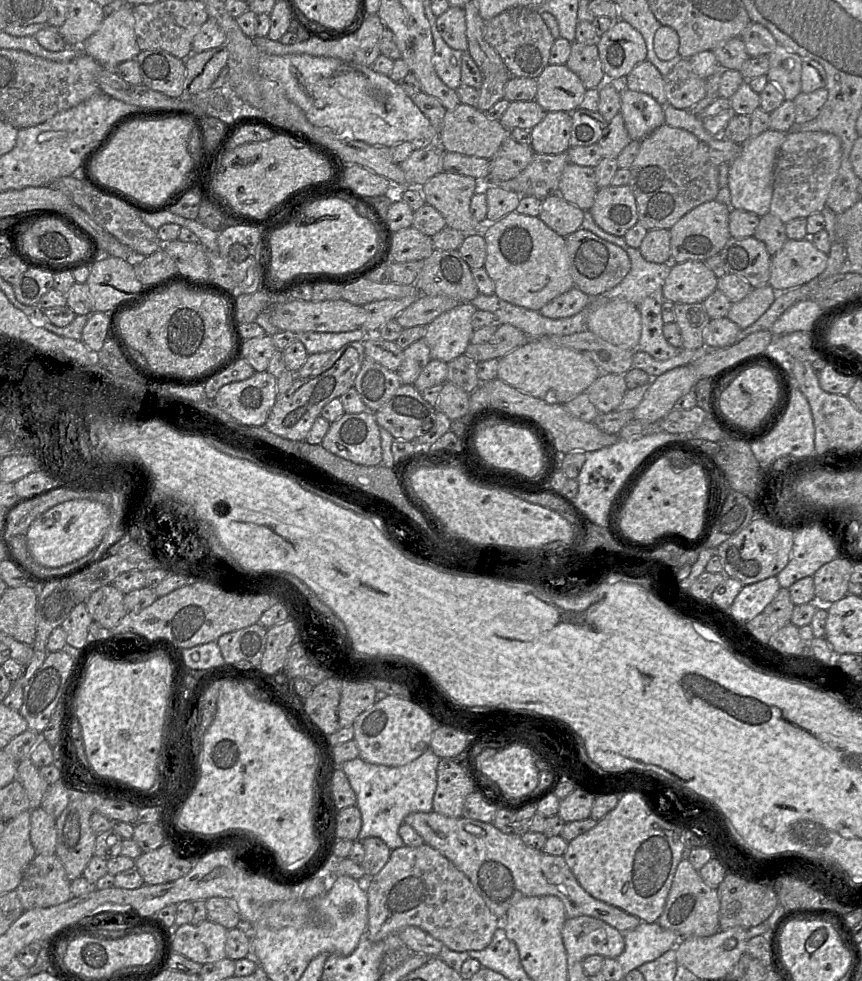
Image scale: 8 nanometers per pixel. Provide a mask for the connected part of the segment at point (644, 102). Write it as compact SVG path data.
M621 85L621 112L632 140L642 140L665 123L663 106L652 96Z

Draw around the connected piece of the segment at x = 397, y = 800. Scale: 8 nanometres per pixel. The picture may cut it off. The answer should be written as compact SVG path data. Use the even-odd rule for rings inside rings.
M429 748L420 757L402 766L370 764L360 757L339 766L356 795L356 806L362 817L362 827L357 840L378 837L391 850L403 847L398 829L404 823L405 817L413 812L433 811L432 803L437 787L437 767L440 759Z

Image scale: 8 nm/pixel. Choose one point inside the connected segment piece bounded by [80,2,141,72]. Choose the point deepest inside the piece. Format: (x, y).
(114, 42)

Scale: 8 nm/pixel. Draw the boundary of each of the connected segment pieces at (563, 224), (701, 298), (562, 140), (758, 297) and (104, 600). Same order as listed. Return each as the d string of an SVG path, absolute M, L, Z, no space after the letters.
M555 193L542 200L539 218L557 234L566 238L581 228L584 211Z
M705 261L672 263L662 288L665 300L674 303L703 303L716 289L718 278Z
M546 112L544 118L531 129L531 147L539 154L562 154L570 148L572 130L572 112Z
M770 285L754 288L745 298L733 303L727 317L741 330L754 324L773 304L778 292Z
M112 584L94 591L85 603L93 620L105 630L115 627L126 615L124 594Z

